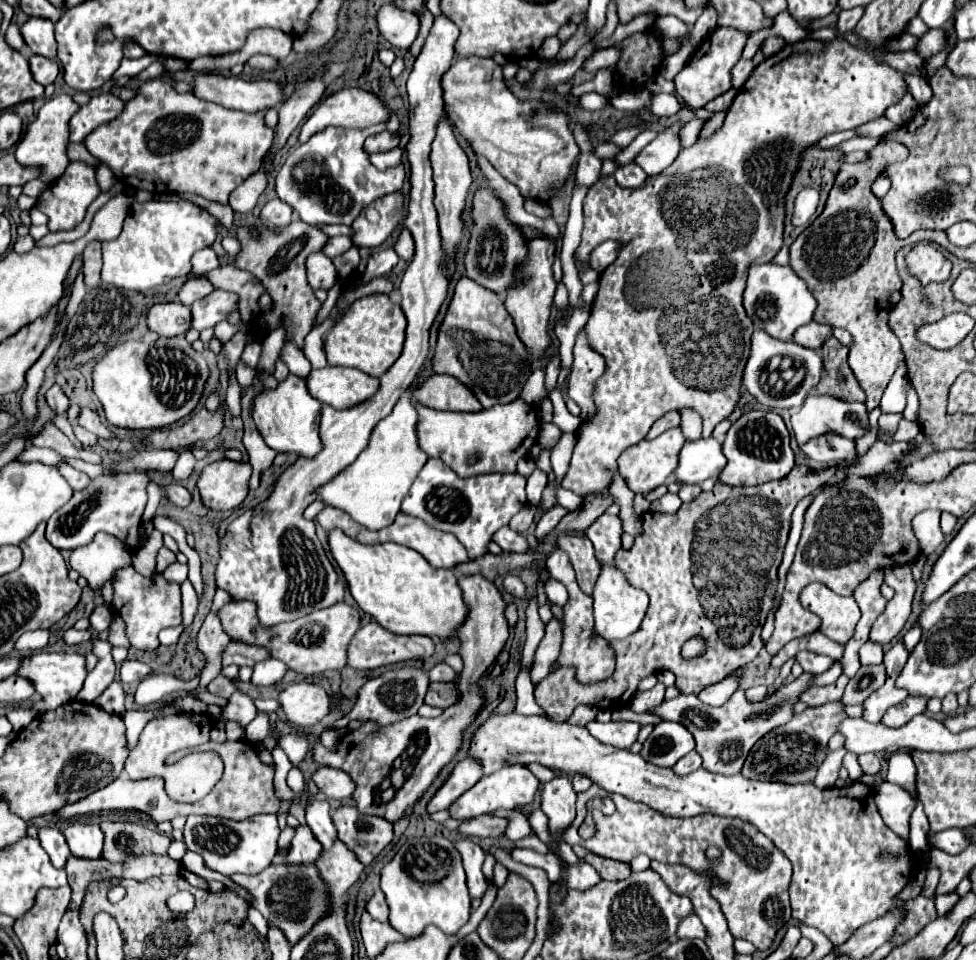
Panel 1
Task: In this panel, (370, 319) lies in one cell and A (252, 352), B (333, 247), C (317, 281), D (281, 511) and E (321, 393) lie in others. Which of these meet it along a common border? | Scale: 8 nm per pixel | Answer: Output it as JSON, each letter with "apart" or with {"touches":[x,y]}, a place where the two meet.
{"A":"apart","B":"apart","C":"apart","D":{"touches":[403,340]},"E":{"touches":[354,368]}}

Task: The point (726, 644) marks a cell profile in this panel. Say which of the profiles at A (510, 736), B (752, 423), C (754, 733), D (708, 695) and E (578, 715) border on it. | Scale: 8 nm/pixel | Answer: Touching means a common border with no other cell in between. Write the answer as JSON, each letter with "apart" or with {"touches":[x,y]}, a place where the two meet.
{"A":{"touches":[555,720]},"B":{"touches":[757,484]},"C":{"touches":[689,694]},"D":{"touches":[712,683]},"E":{"touches":[579,706]}}

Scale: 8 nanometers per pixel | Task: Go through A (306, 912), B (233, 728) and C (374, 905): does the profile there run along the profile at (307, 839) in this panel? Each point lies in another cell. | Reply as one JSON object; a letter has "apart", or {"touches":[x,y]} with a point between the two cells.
{"A":{"touches":[300,863]},"B":"apart","C":"apart"}

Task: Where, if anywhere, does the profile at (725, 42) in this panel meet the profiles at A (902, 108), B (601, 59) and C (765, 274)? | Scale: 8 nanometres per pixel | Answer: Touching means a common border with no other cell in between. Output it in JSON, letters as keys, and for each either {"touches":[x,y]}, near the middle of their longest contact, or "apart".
{"A":"apart","B":"apart","C":"apart"}

